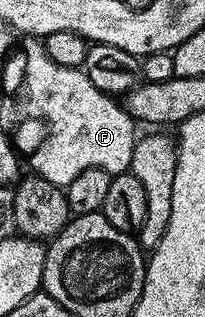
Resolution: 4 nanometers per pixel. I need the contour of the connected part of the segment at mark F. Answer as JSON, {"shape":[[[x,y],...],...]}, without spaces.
{"shape":[[[33,43],[27,52],[24,88],[39,104],[45,105],[43,117],[48,124],[44,145],[32,153],[32,172],[47,179],[47,183],[62,187],[68,187],[75,175],[91,167],[99,167],[114,175],[126,172],[133,158],[133,147],[139,140],[139,133],[133,130],[135,122],[128,111],[118,102],[116,105],[110,94],[99,91],[88,79],[82,80],[82,85],[77,81],[70,85],[57,85],[49,93],[51,62],[44,44]]]}

